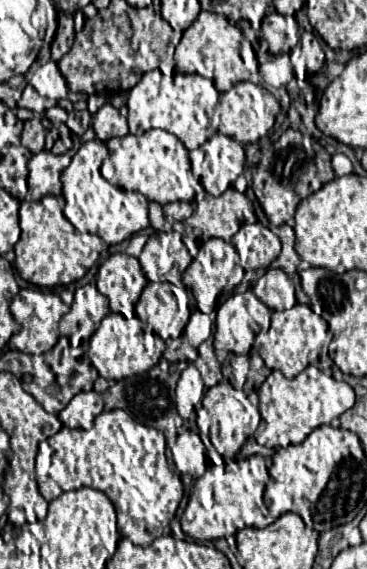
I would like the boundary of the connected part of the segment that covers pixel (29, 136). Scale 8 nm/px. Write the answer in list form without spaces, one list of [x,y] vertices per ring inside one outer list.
[[[34,116],[32,120],[24,122],[24,132],[22,132],[22,142],[24,146],[36,154],[44,150],[44,136],[46,136],[46,128],[42,126],[42,120],[38,116]]]

